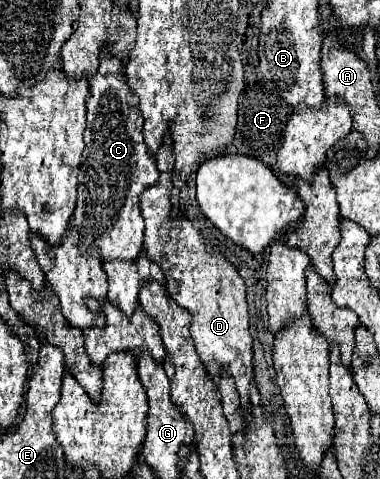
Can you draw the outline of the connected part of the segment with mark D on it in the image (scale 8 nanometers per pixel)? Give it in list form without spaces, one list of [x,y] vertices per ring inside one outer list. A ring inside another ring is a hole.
[[[164,133],[162,145],[156,153],[156,163],[160,171],[160,179],[146,187],[140,195],[142,217],[146,221],[144,229],[144,251],[156,261],[166,277],[166,289],[176,303],[190,311],[192,325],[190,333],[196,343],[198,355],[206,365],[206,371],[218,379],[218,373],[226,367],[234,377],[242,407],[250,403],[250,387],[252,387],[252,337],[248,329],[248,307],[246,307],[246,287],[236,267],[216,251],[208,239],[186,219],[184,213],[174,215],[170,203],[172,191],[172,141],[170,133]]]

